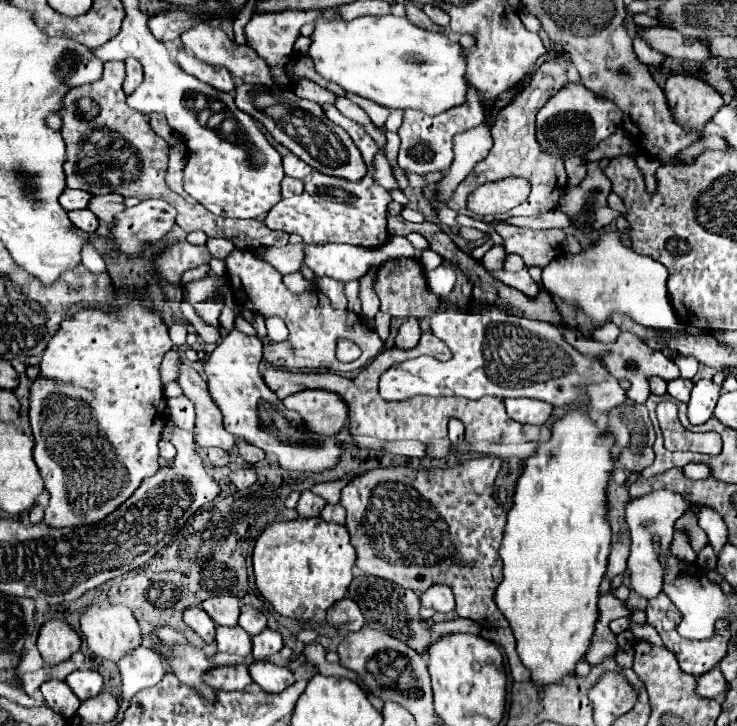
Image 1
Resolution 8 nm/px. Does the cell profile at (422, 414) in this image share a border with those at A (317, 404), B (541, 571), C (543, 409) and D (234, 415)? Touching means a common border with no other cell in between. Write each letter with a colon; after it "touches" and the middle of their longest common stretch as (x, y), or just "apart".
A: touches (328, 392)
B: touches (549, 438)
C: touches (514, 419)
D: touches (269, 388)

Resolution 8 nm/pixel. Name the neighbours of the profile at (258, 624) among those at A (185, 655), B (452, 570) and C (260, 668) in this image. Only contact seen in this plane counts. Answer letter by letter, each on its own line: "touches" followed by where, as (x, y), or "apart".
A: apart
B: apart
C: apart

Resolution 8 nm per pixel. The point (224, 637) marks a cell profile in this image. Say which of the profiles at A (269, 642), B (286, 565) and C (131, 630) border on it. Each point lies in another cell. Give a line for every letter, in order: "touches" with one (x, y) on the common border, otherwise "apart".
A: touches (252, 645)
B: apart
C: apart

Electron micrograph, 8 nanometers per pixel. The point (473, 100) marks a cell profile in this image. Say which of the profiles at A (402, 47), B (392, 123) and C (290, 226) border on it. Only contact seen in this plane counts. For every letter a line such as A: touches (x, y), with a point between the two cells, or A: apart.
A: touches (442, 111)
B: touches (401, 122)
C: touches (399, 146)

